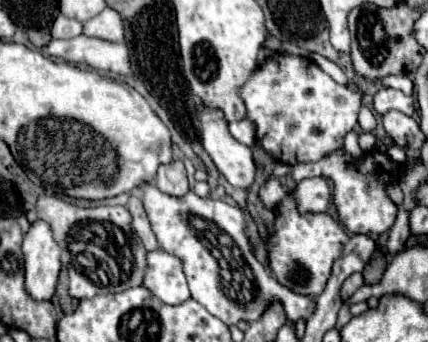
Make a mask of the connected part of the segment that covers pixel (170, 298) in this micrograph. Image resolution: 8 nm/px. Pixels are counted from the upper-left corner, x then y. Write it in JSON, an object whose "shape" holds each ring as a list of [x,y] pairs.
{"shape":[[[158,248],[146,254],[146,272],[142,282],[164,304],[182,304],[190,298],[186,274],[182,274],[182,260]]]}

